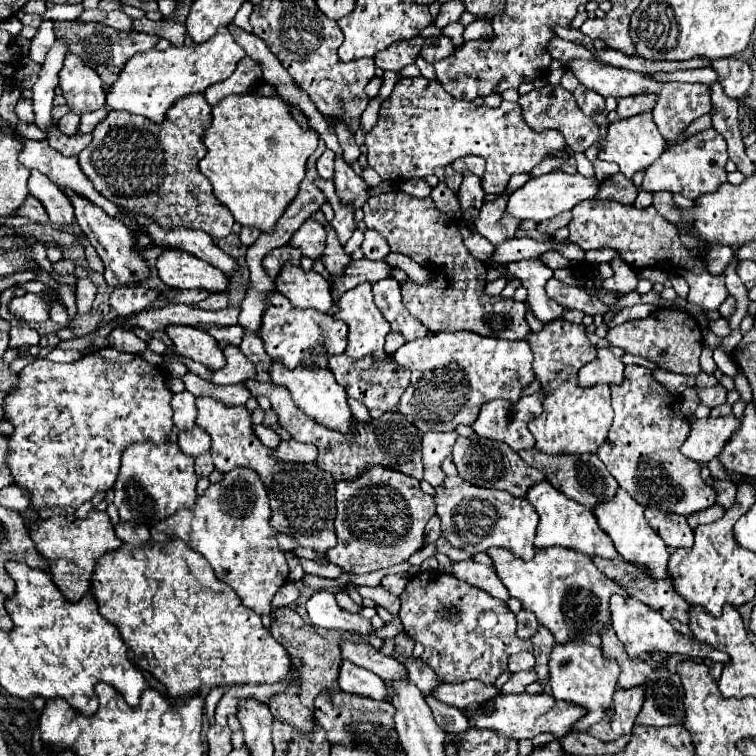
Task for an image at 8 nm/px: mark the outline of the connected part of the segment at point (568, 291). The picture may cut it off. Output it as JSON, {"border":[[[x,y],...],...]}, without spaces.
{"border":[[[551,278],[547,282],[547,294],[549,298],[553,298],[555,302],[559,302],[563,308],[573,308],[573,310],[581,310],[589,316],[595,316],[595,314],[607,314],[609,308],[605,304],[599,302],[597,296],[585,292],[583,288],[579,286],[567,286],[555,278]]]}

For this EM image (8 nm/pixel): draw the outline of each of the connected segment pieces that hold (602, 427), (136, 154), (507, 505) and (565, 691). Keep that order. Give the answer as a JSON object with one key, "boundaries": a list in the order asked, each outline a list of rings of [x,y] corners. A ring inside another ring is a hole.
{"boundaries":[[[[559,318],[557,322],[545,324],[541,332],[531,332],[525,340],[533,350],[533,372],[545,394],[543,412],[529,422],[529,430],[535,436],[535,448],[547,454],[597,452],[609,434],[613,408],[607,384],[591,388],[581,388],[577,384],[579,368],[591,362],[597,354],[587,338],[585,326]]],[[[191,94],[175,102],[161,124],[113,110],[91,132],[93,140],[79,154],[79,164],[93,186],[117,206],[125,210],[169,210],[169,214],[153,214],[163,228],[185,226],[205,230],[211,238],[225,238],[231,234],[233,214],[217,202],[211,182],[197,168],[197,162],[205,156],[201,136],[209,126],[211,106],[203,94]]],[[[449,476],[445,478],[443,486],[435,488],[435,504],[437,514],[441,518],[443,536],[455,548],[467,550],[469,554],[477,554],[487,552],[487,548],[491,546],[499,546],[511,550],[519,558],[533,558],[533,540],[539,516],[525,498],[515,498],[513,494],[501,490],[477,488],[459,476]]],[[[585,642],[555,644],[549,656],[549,686],[555,700],[581,704],[589,712],[573,726],[573,732],[585,732],[591,724],[605,716],[605,708],[613,702],[613,692],[619,678],[619,666],[613,658],[605,658],[601,648],[585,646]]]]}

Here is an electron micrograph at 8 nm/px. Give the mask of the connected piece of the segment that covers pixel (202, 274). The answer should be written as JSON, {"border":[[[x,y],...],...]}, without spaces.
{"border":[[[177,248],[163,250],[155,266],[163,284],[171,288],[203,288],[213,292],[223,292],[229,288],[229,278],[219,268]]]}

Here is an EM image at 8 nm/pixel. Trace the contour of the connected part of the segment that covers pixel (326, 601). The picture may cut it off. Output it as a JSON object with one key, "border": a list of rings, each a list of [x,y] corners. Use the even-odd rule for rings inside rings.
{"border":[[[325,590],[315,592],[307,602],[307,614],[309,614],[309,620],[313,626],[327,628],[327,630],[355,632],[355,634],[363,636],[373,648],[377,648],[377,650],[383,648],[383,640],[373,636],[375,628],[371,626],[371,620],[343,610],[335,602],[335,596],[331,592],[325,592]]]}

